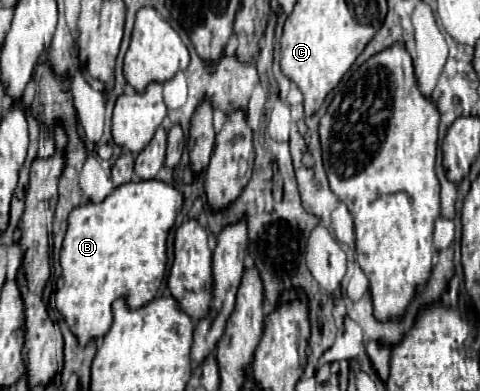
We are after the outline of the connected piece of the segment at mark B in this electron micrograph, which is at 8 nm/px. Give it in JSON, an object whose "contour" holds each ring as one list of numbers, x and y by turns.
{"contour":[[149,179,149,181,125,183,117,187,101,203,87,203,73,209,73,213,69,215,69,227,63,239,61,259,59,259,63,287,51,295,51,301,55,301,57,311,63,315,65,323,69,325,71,333,77,337,79,345,85,347,89,341,99,339,109,331,113,321,111,303,115,299,123,297,129,309,139,309,155,299,167,263,167,255,165,255,167,233,173,227,181,205,183,205,183,195,179,191,175,191,171,185,163,181]]}

